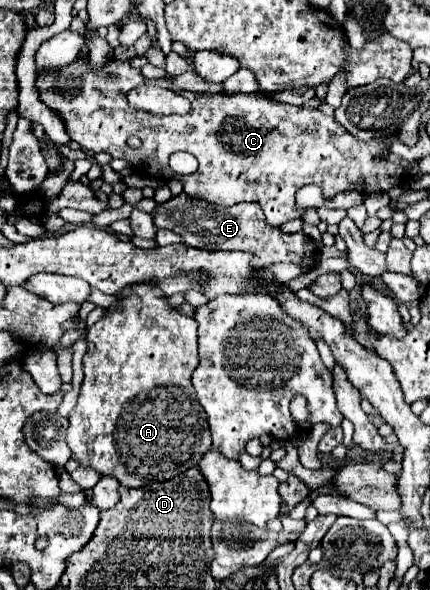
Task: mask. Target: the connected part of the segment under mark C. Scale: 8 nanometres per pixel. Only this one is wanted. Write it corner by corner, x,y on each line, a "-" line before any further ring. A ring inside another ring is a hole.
84,60
82,64
72,62
70,66
48,70
46,74
38,76
36,86
40,90
40,100
62,116
68,136
76,140
84,150
108,152
112,158
126,158
134,170
154,174
154,176
162,174
164,178
176,178
168,166
168,156
176,150
186,150
194,154
200,162
194,174
184,176
184,192
190,198
198,198
198,200
218,204
218,206
234,206
240,200
258,202
270,226
282,226
288,220
304,216
304,208
296,208
294,194
306,184
320,186
324,198
330,200
340,192
352,192
352,190
360,194
388,192
394,186
400,186
400,180
406,176
406,168
402,164
388,160
392,144
400,140
398,132
386,138
372,138
370,142
360,142
352,134
346,134
346,130
342,130
342,126
338,126
334,118
324,116
320,110
306,108
306,106
290,106
290,104
274,100
272,96
264,92
234,94
234,96
222,96
222,94
210,94
210,92
184,92
184,96
192,102
190,114
152,116
146,112
132,110
126,102
128,86
140,84
140,82
142,82
140,70
132,68
128,62
120,64
120,62
110,60
100,72
94,72
88,66
88,60
-
110,72
118,76
116,82
106,78
-
128,136
142,138
142,146
136,150
130,148
126,144
-
376,154
380,154
380,162
372,164
372,158

